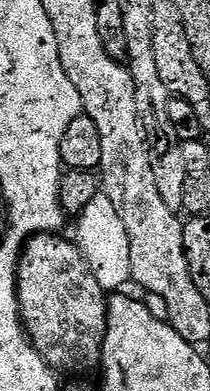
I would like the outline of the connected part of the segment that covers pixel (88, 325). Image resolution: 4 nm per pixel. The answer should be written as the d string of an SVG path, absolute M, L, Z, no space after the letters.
M38 234L28 241L20 266L21 311L28 335L42 356L53 362L61 360L62 373L85 372L103 360L103 349L107 344L107 292L96 280L85 253L73 240L64 240L63 237L61 234Z

